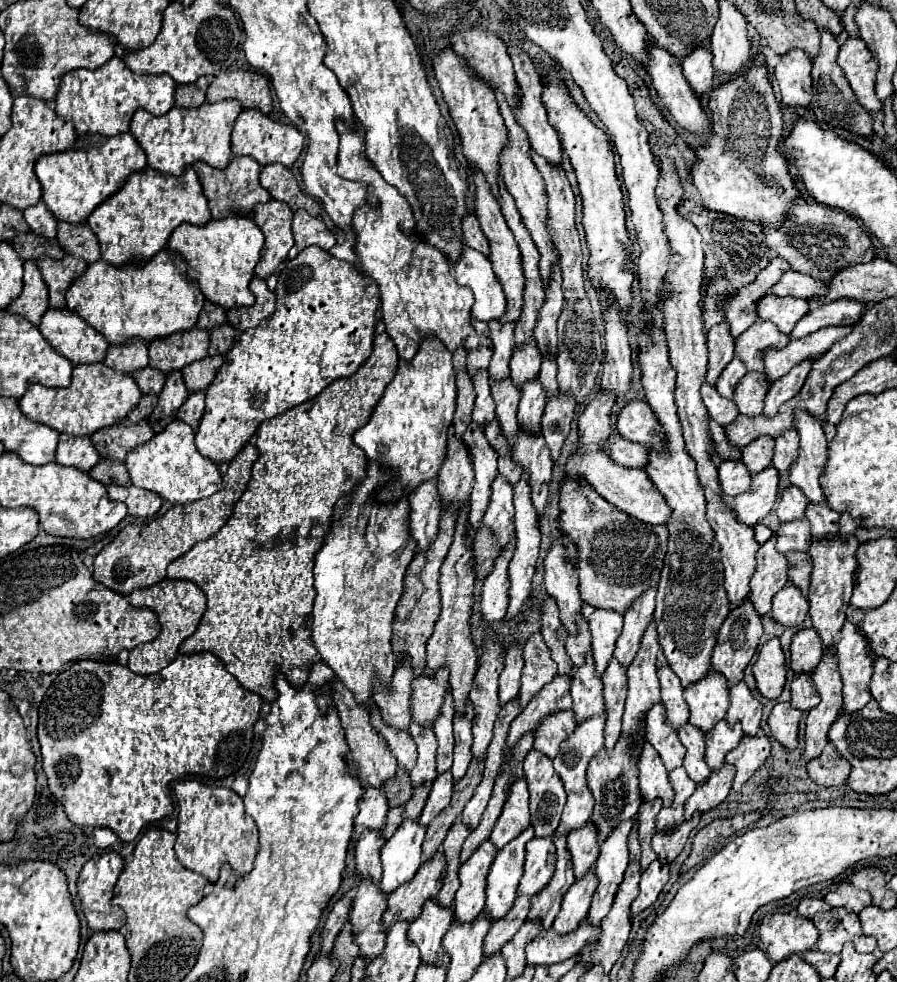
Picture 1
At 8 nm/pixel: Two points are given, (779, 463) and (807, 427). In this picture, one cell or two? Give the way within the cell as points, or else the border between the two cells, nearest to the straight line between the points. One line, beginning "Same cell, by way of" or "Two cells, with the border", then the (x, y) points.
Two cells, with the border (789, 472), (792, 464), (798, 459), (800, 447), (800, 435), (794, 429)

